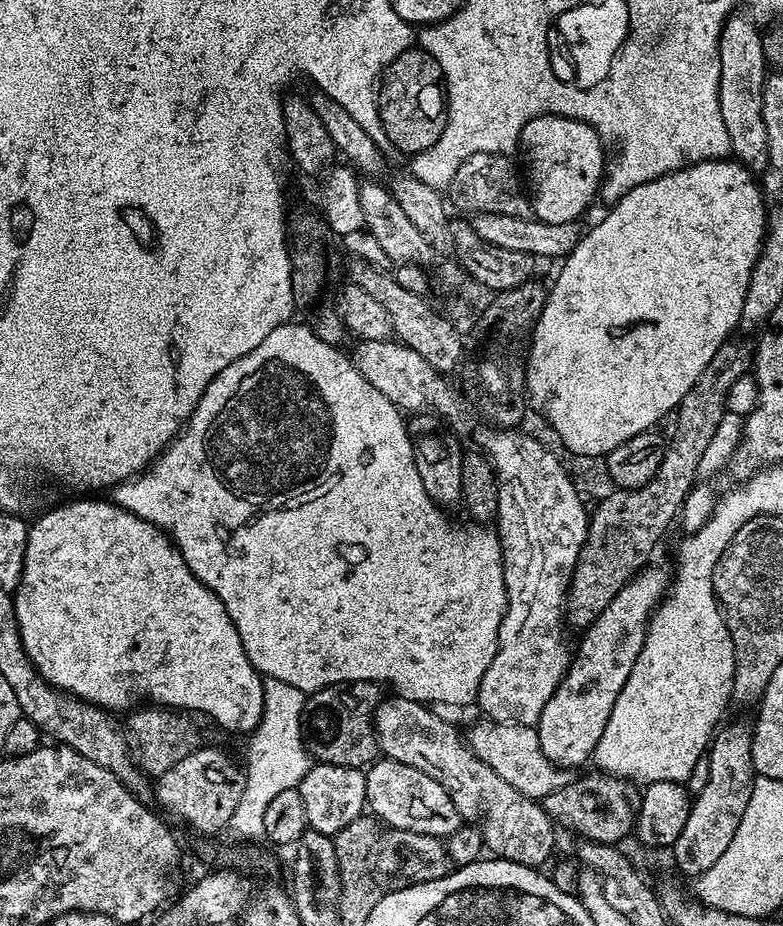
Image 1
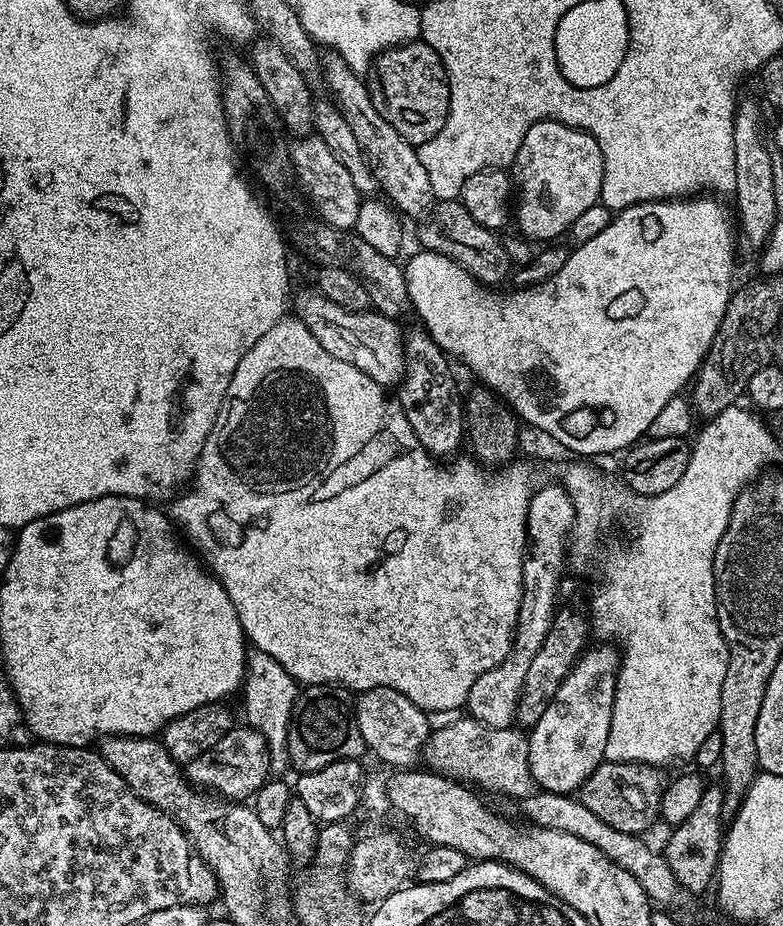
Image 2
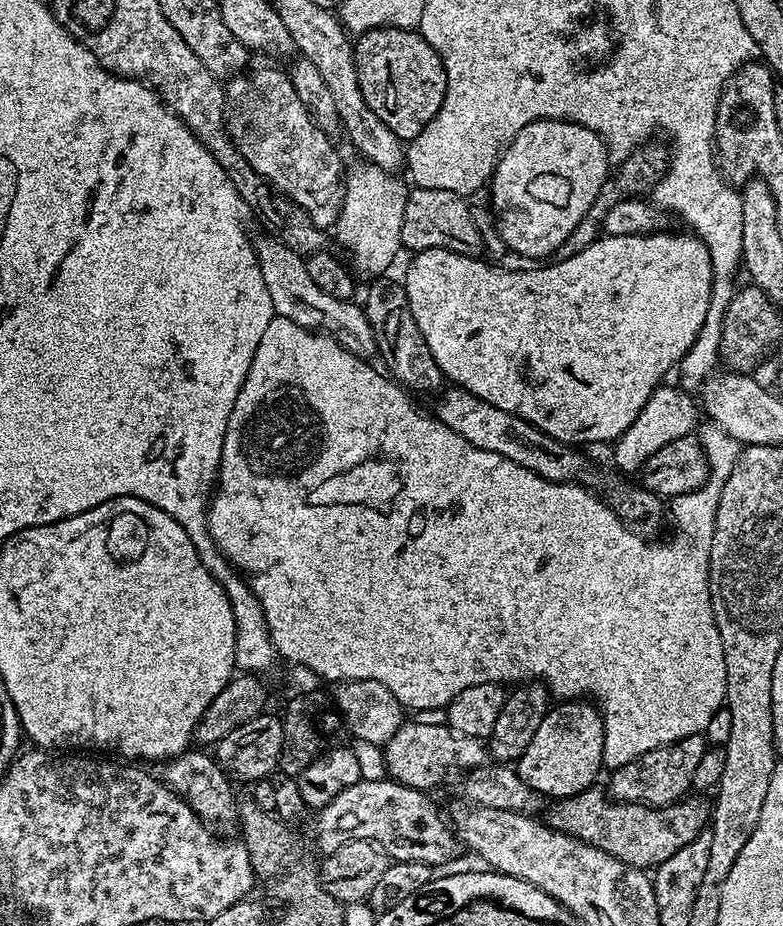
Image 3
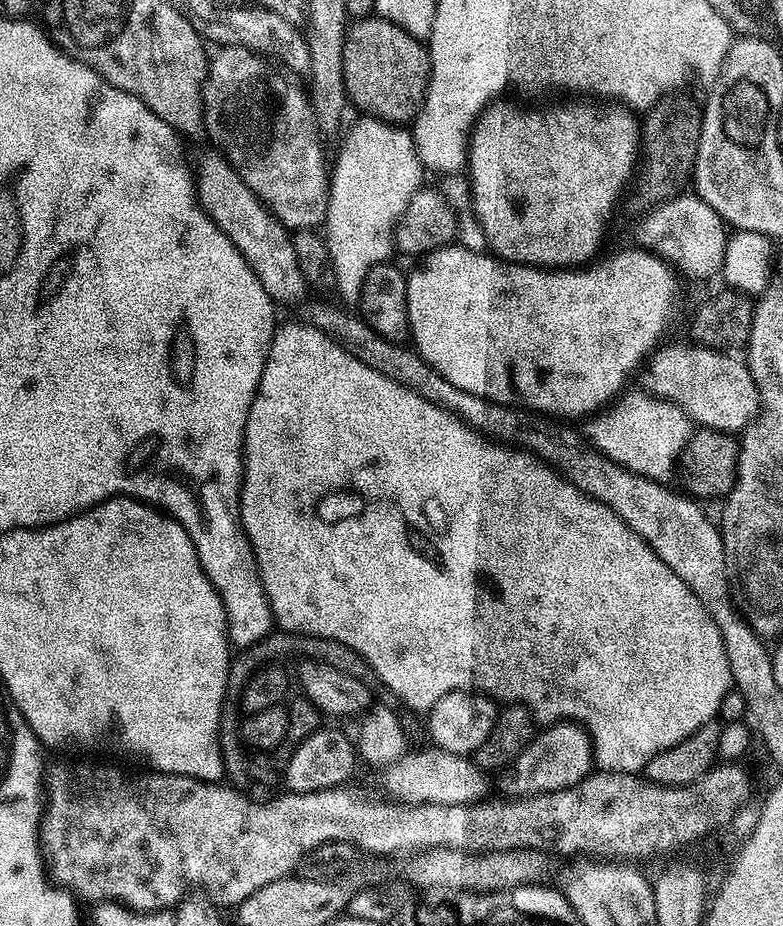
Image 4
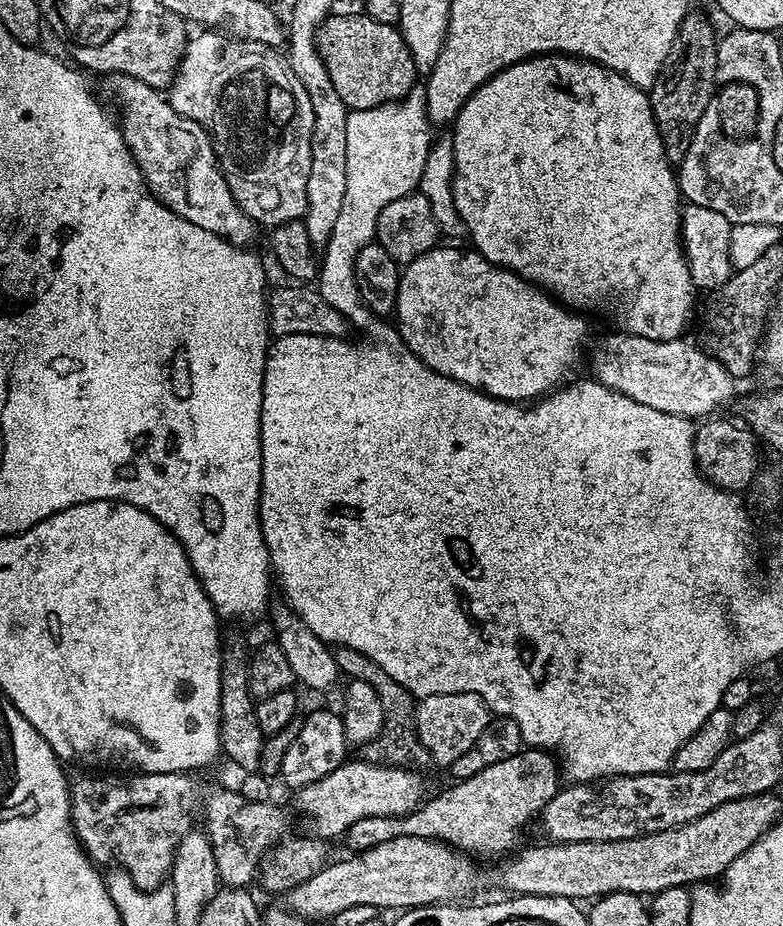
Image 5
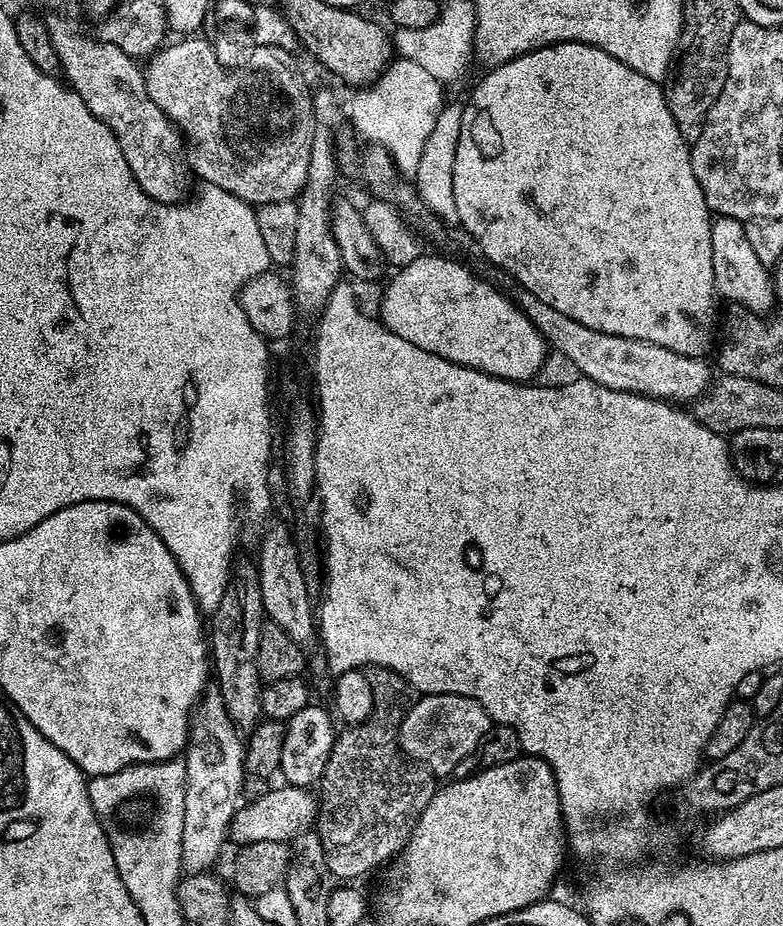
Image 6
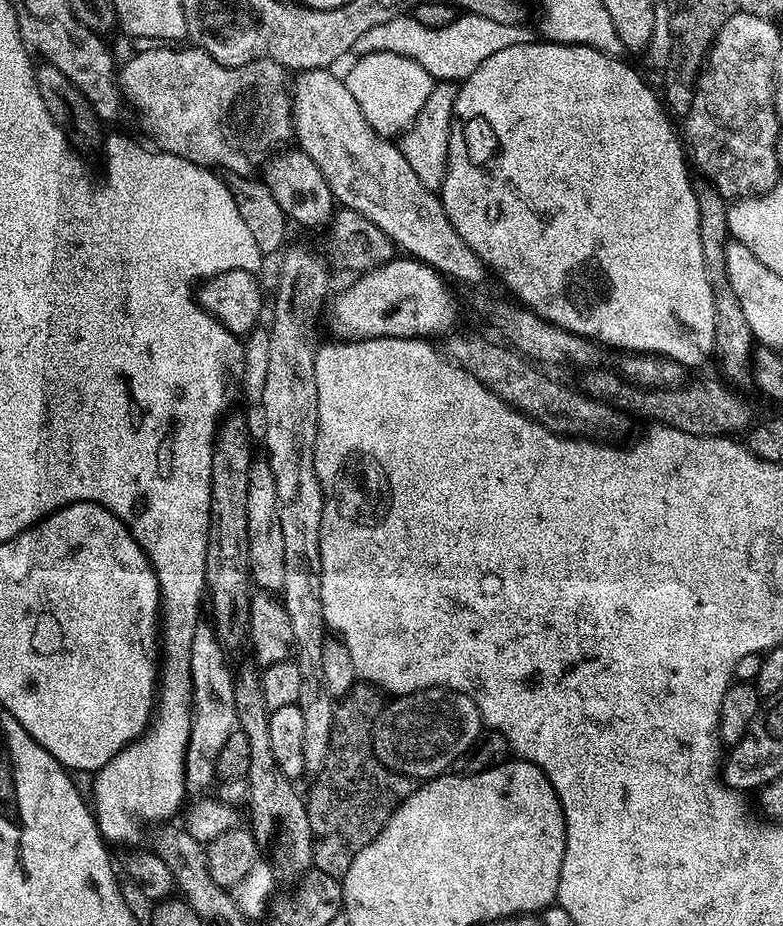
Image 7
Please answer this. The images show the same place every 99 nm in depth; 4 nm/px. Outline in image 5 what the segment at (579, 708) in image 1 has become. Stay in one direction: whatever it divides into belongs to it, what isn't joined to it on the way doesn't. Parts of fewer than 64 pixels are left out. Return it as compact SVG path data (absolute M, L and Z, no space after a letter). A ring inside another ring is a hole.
M528 748L514 754L514 758L506 758L506 762L486 766L486 770L474 774L474 778L455 781L453 788L438 793L429 804L421 803L416 811L409 812L402 824L413 836L442 840L469 854L508 854L521 843L520 831L539 817L561 784L557 757L545 750Z

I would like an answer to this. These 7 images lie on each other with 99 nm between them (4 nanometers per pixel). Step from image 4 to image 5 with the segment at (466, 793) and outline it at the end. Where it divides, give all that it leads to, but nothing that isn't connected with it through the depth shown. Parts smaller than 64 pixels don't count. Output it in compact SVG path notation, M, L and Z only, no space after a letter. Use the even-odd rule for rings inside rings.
M367 759L351 760L340 764L338 770L326 774L326 778L308 784L295 793L296 808L312 823L311 831L317 837L340 836L351 824L368 820L371 816L403 818L409 812L416 811L421 803L419 771L393 768Z

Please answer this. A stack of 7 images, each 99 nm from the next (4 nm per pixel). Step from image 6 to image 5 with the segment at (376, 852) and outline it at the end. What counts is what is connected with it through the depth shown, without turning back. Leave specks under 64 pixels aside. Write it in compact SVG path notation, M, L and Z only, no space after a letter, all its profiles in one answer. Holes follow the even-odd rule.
M337 647L334 655L336 665L348 680L370 682L370 686L374 686L374 694L378 694L378 702L382 702L384 725L375 740L367 745L366 752L369 752L367 755L375 763L387 764L393 768L424 770L424 767L429 767L432 759L416 733L417 701L412 693L406 691L398 682L394 682L394 678L390 678L390 674L386 674L386 670L382 670L382 666L378 666L378 662L366 658L366 654L362 654L358 650Z

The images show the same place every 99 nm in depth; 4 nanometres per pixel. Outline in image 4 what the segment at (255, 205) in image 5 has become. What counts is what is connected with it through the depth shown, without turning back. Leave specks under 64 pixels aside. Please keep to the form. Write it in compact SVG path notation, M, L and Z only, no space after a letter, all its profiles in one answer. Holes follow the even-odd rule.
M221 47L217 56L211 57L208 65L208 76L204 79L204 130L207 139L212 139L217 144L219 155L231 164L233 170L250 186L250 190L268 207L273 216L277 216L285 228L289 230L299 230L302 228L319 229L324 223L324 217L327 214L327 204L329 196L329 175L330 164L324 161L324 144L322 133L316 122L316 113L312 110L312 101L305 89L295 84L297 81L279 63L273 62L269 57L251 52L245 48L226 48Z

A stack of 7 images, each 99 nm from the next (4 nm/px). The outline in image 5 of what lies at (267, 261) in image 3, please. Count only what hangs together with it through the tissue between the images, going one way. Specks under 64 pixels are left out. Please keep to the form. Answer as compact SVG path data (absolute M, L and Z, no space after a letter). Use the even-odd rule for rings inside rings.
M115 74L107 77L112 92L124 103L124 109L118 112L120 131L124 134L124 141L142 174L148 191L160 201L161 205L178 214L186 222L192 222L202 230L237 246L248 246L256 236L258 225L238 206L232 188L224 177L224 171L216 160L216 151L202 126L182 114L178 114L168 105L167 99L157 89L146 86L146 82L138 82L129 76Z

